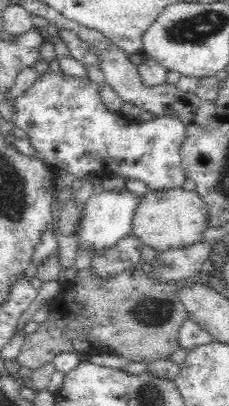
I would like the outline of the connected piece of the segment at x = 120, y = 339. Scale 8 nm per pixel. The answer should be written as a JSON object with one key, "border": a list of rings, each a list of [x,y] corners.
{"border":[[[142,258],[138,264],[124,268],[122,272],[110,278],[98,276],[91,265],[78,269],[73,279],[64,282],[62,293],[48,303],[50,310],[48,318],[40,323],[38,330],[26,333],[21,351],[17,356],[18,364],[34,371],[46,363],[53,362],[54,357],[62,351],[77,352],[85,356],[87,350],[102,348],[102,346],[125,356],[131,362],[144,360],[150,363],[170,357],[172,352],[179,348],[179,328],[184,319],[189,317],[187,308],[179,299],[179,290],[202,281],[204,281],[203,275],[199,273],[198,276],[182,278],[176,282],[165,282],[155,275],[153,261],[146,262]]]}

